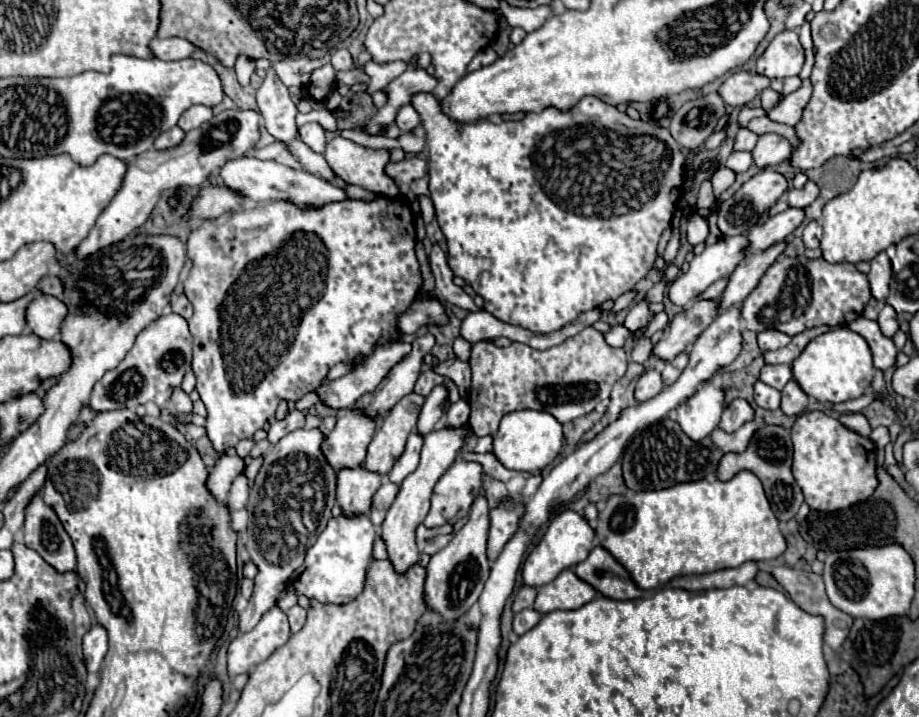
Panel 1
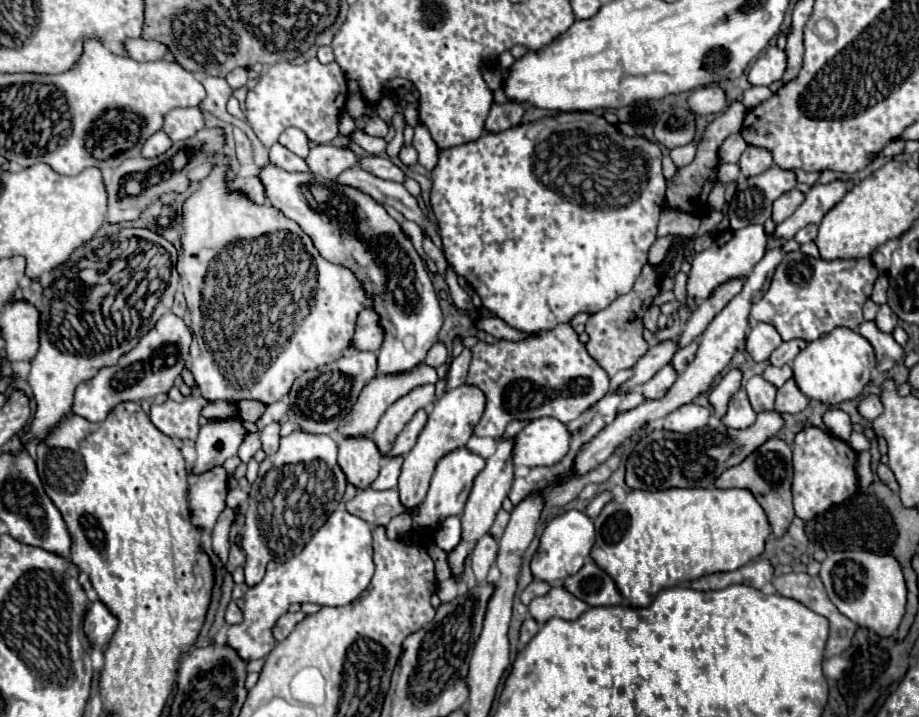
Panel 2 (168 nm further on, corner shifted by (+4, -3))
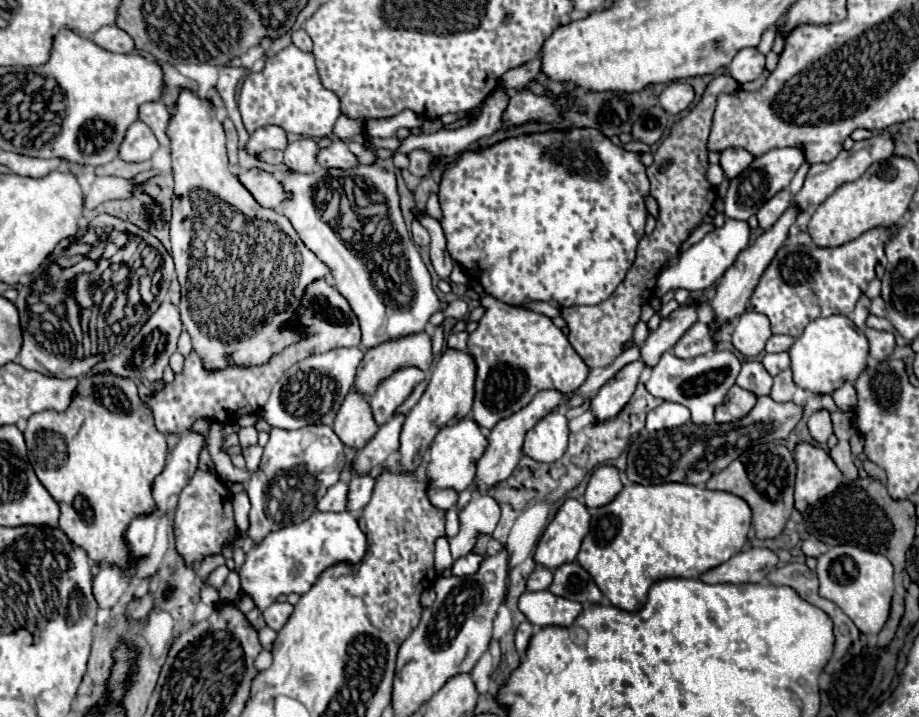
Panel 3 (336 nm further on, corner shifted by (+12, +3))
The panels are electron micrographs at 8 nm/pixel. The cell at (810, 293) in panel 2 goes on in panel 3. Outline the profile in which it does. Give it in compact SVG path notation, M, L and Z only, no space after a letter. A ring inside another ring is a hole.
M876 227L863 232L863 236L855 238L843 246L837 246L837 248L819 248L815 244L811 244L811 246L797 244L795 250L781 248L777 252L777 256L771 260L771 264L767 266L767 270L763 272L755 292L751 296L751 306L771 320L773 334L787 334L793 338L801 336L805 326L815 318L831 316L831 314L849 316L853 312L859 296L867 290L867 284L875 278L875 266L879 259L885 257L885 245L891 234L893 232L889 227Z

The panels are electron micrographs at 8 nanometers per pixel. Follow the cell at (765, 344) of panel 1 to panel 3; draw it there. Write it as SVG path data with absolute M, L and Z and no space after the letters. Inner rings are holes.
M747 310L739 316L733 332L733 346L745 356L757 356L763 352L765 342L771 338L769 318L755 310Z

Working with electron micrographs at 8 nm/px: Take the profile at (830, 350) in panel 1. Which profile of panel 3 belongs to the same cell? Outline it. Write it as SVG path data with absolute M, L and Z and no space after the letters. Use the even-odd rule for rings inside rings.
M841 314L817 318L809 322L805 332L795 338L795 344L789 348L793 380L797 386L811 390L815 394L831 394L841 388L845 382L855 382L859 372L867 366L869 342L865 334L855 328L855 324Z

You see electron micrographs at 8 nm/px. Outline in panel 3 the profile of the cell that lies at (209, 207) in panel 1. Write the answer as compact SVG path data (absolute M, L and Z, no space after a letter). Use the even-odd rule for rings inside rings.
M253 168L243 170L239 174L239 182L253 194L253 198L263 206L271 210L279 210L281 202L289 198L289 192L283 188L283 184L269 172Z

